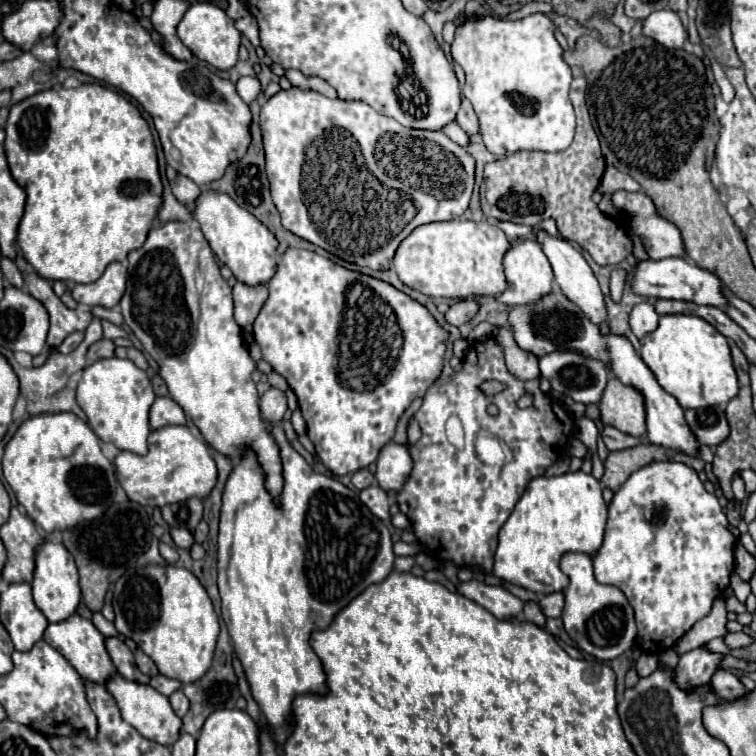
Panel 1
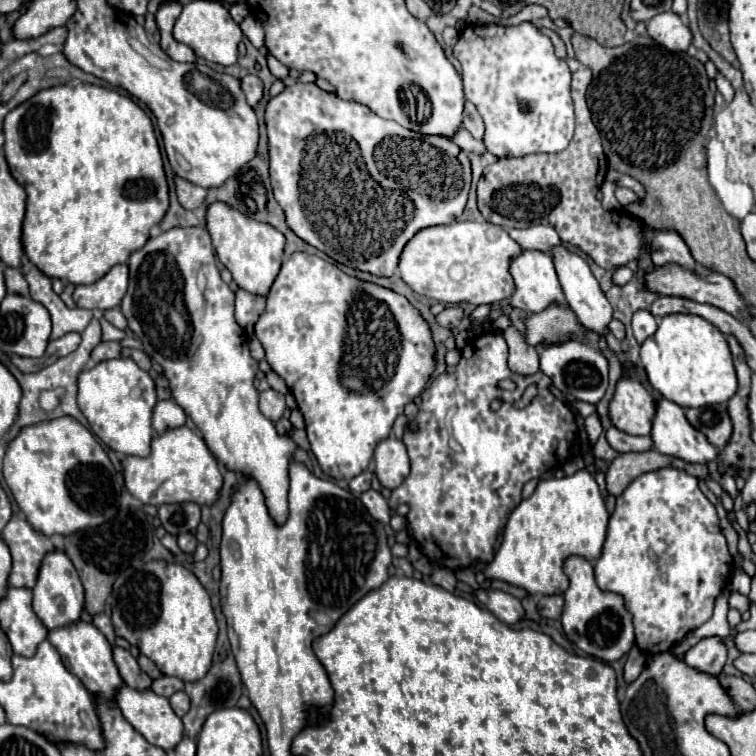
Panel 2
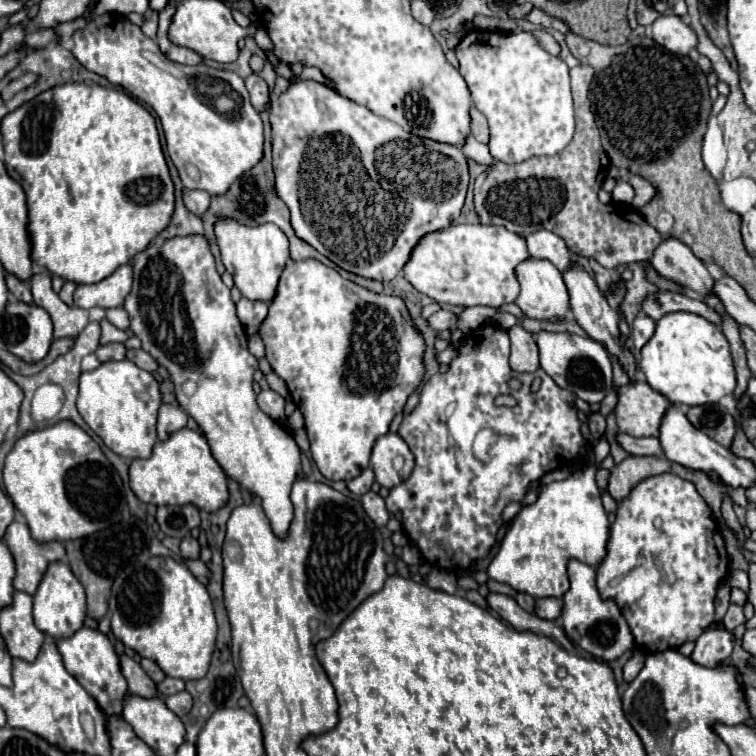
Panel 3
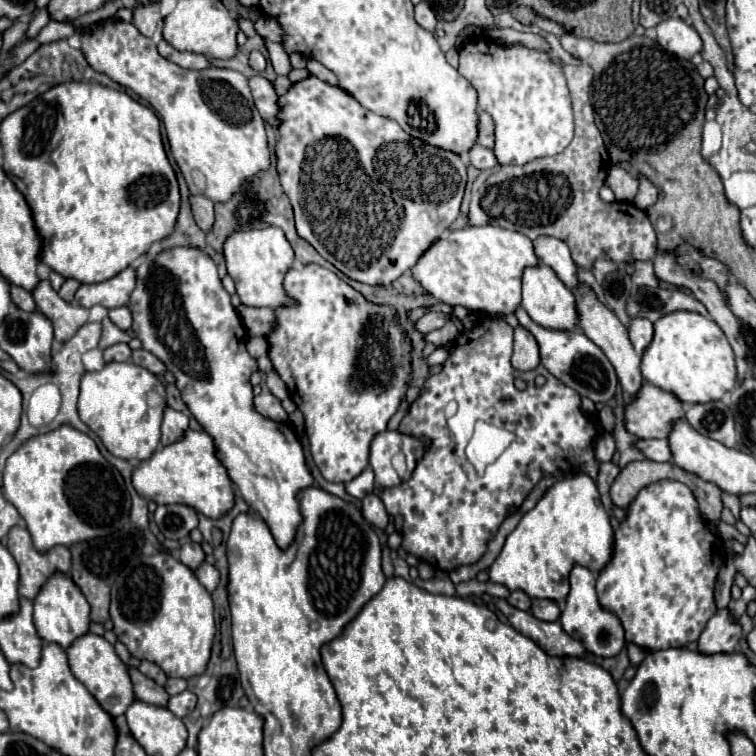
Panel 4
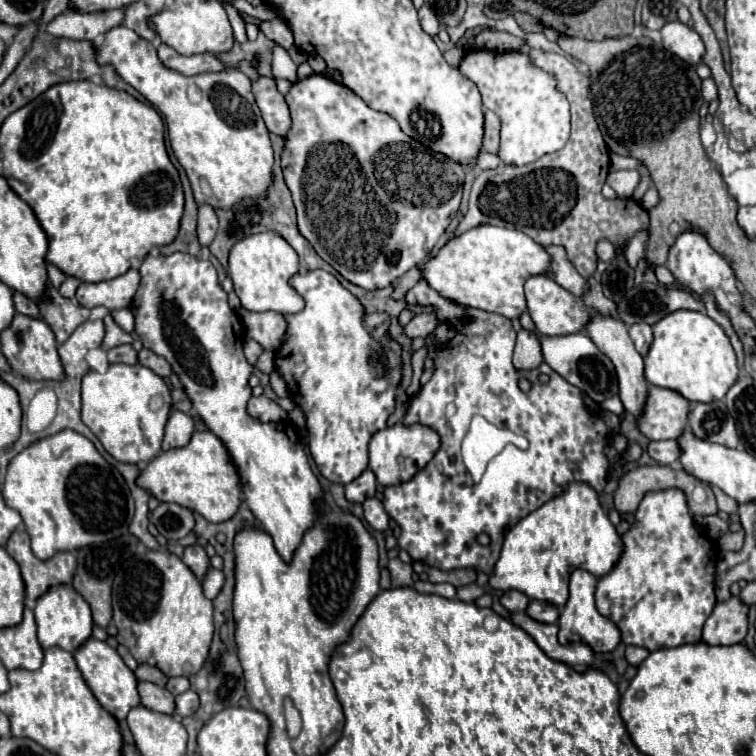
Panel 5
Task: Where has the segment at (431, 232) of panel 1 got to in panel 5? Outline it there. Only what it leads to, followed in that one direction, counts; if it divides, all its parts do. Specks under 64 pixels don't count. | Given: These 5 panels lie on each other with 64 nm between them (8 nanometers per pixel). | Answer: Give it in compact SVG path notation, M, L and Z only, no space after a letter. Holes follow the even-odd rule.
M476 226L448 240L434 258L424 262L424 280L444 298L500 314L504 318L520 318L526 312L524 282L530 276L552 276L550 254L538 242L520 230L504 230L498 226Z

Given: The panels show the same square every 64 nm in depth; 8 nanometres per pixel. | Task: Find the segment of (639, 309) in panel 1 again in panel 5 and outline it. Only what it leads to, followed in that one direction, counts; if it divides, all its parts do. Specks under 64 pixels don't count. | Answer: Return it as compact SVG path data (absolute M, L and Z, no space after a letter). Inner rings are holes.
M634 324L628 328L628 334L640 356L646 356L652 344L652 328L648 324Z

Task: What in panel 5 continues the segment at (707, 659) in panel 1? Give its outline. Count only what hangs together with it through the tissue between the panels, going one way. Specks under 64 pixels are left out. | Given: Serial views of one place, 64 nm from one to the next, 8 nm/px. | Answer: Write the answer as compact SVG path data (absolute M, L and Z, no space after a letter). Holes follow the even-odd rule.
M730 596L724 602L716 602L712 614L708 616L706 624L704 624L704 634L702 640L706 644L736 644L742 642L748 634L748 604L742 602L740 596Z

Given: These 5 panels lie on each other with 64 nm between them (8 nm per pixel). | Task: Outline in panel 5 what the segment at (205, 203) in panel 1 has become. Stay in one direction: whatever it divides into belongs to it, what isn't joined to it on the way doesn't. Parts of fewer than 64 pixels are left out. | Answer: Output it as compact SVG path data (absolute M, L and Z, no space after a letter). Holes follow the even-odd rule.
M276 232L246 236L230 250L228 274L234 282L234 292L238 294L246 310L256 310L256 312L276 310L280 314L300 312L304 308L304 298L300 298L300 294L296 294L296 290L292 290L290 286L290 278L298 272L300 272L298 254Z

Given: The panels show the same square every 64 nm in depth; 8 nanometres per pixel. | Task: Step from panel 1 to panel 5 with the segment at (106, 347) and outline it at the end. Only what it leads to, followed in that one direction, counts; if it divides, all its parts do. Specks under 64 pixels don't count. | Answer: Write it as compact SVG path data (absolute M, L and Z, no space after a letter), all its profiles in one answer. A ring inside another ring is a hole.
M124 344L124 346L116 346L112 350L108 350L108 360L110 362L124 362L124 364L136 364L138 358L136 358L136 350L130 346L130 344Z

